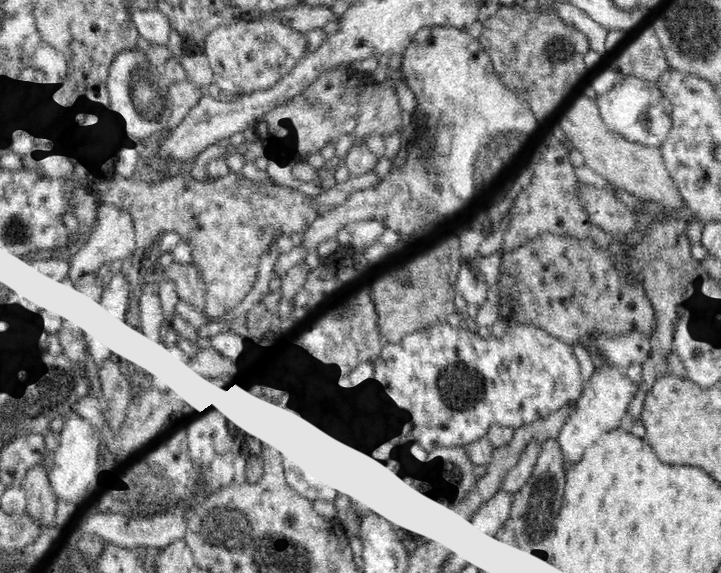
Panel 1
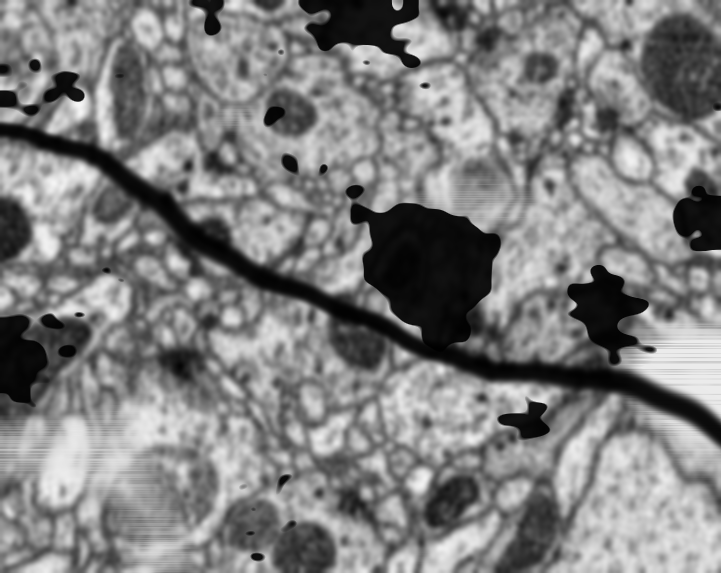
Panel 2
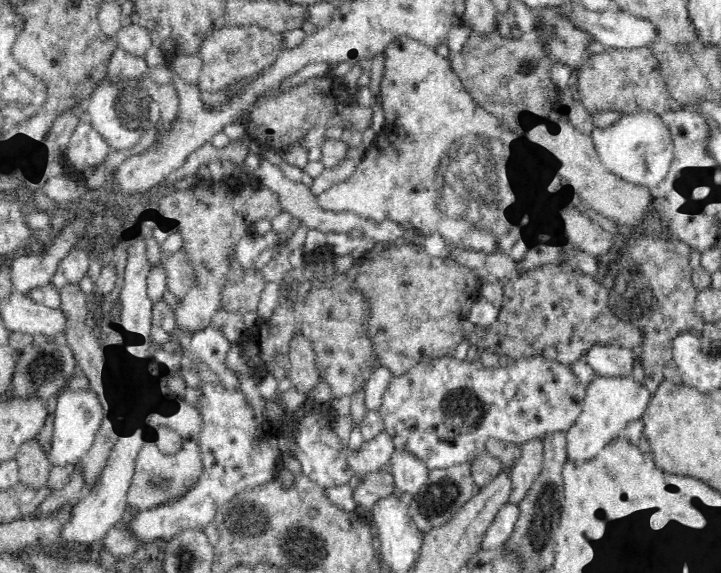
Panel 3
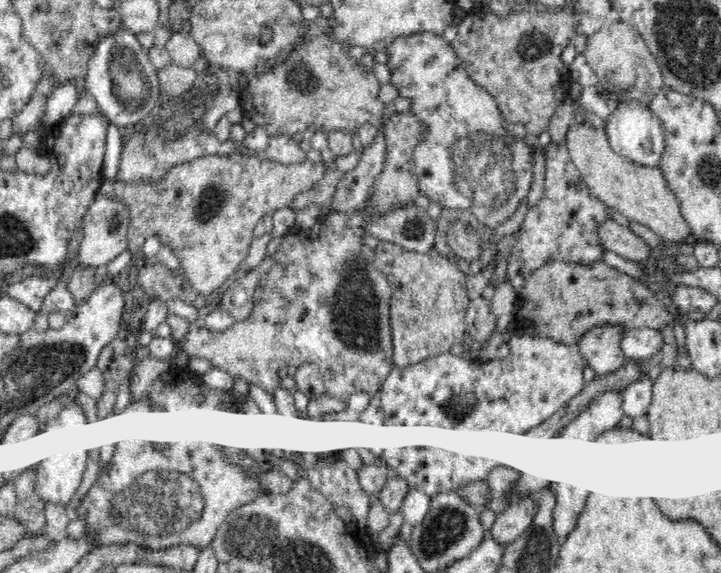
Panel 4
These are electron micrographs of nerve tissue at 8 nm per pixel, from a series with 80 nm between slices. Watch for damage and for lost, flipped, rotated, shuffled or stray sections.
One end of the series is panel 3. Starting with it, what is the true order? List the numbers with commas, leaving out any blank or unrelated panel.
3, 1, 4, 2

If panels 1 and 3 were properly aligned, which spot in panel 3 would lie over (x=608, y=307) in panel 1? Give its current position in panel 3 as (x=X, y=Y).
(x=610, y=329)

